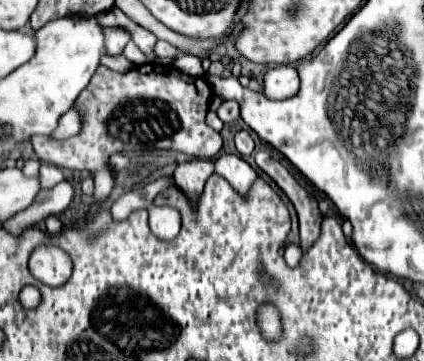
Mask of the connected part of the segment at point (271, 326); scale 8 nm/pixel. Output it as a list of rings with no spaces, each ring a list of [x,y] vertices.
[[[265,302],[257,308],[257,326],[261,330],[261,336],[267,340],[267,342],[277,342],[283,334],[283,324],[281,324],[281,314],[279,310]]]

